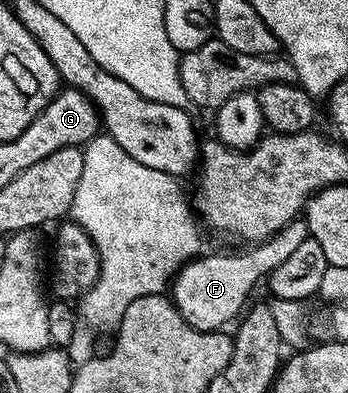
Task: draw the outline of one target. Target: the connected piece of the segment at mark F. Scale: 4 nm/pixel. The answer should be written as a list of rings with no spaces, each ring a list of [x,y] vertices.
[[[298,217],[286,224],[285,227],[279,232],[275,232],[269,240],[258,242],[255,246],[245,253],[237,255],[206,255],[188,261],[181,269],[175,274],[175,279],[171,284],[171,298],[174,304],[178,307],[179,314],[185,319],[190,326],[197,330],[205,330],[207,332],[216,332],[222,330],[229,321],[234,322],[244,307],[248,304],[248,297],[253,287],[260,281],[268,278],[272,271],[285,263],[289,256],[302,244],[305,239],[310,236],[308,231],[308,223],[306,218]]]

